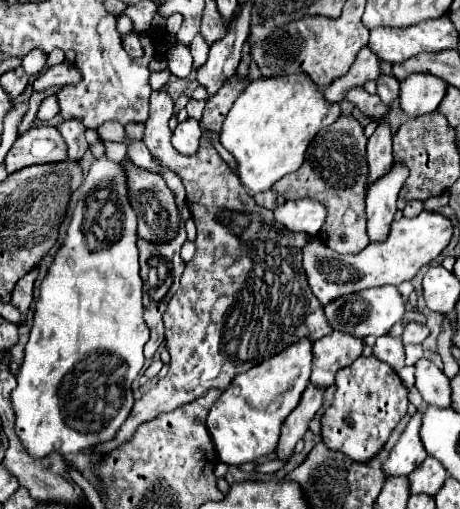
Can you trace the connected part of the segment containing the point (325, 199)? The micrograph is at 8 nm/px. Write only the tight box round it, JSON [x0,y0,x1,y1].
[272,115,370,253]

